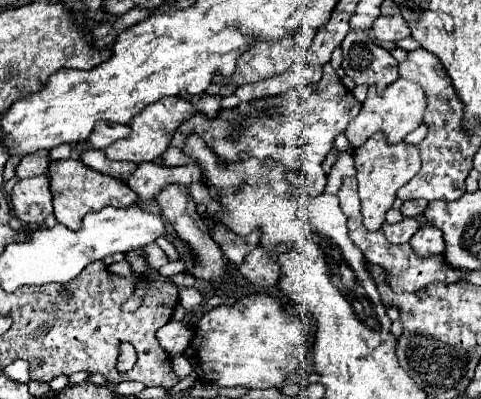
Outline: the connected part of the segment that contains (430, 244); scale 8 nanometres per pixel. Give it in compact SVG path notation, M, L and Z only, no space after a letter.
M426 224L422 226L412 238L410 238L410 246L414 250L414 254L418 258L426 258L426 256L434 256L440 254L444 242L442 242L442 232L438 232L438 228Z

